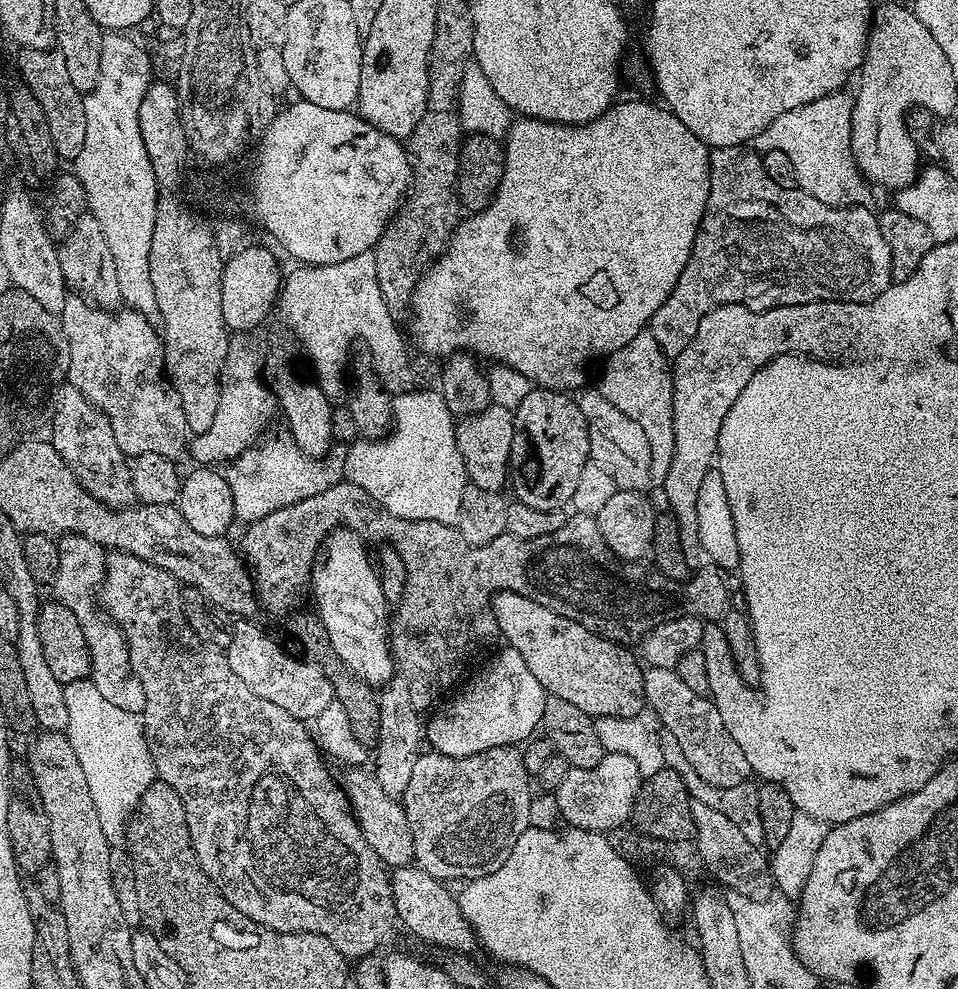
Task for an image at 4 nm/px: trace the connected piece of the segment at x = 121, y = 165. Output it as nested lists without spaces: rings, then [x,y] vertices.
[[[108,30],[102,38],[102,62],[98,82],[92,92],[84,96],[86,110],[86,142],[82,154],[74,162],[74,175],[82,182],[86,208],[91,216],[98,218],[102,234],[106,234],[106,243],[110,245],[110,255],[114,257],[114,266],[118,270],[118,290],[121,301],[131,311],[141,312],[152,318],[157,315],[154,298],[154,282],[150,282],[150,238],[154,234],[156,221],[156,203],[158,186],[154,178],[154,166],[150,164],[150,154],[142,142],[142,130],[138,122],[138,110],[142,98],[146,98],[148,85],[153,83],[152,60],[144,53],[140,44],[131,40],[131,35],[120,30]]]

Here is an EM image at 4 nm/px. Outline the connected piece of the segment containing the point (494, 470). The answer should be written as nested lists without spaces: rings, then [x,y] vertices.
[[[493,402],[486,410],[456,420],[458,454],[462,454],[462,462],[471,487],[500,492],[503,484],[505,487],[509,483],[514,438],[513,415],[513,409]]]

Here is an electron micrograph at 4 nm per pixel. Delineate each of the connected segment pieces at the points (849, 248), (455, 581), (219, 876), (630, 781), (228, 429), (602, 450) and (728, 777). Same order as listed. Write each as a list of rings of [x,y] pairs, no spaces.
[[[726,146],[725,148],[713,148],[708,153],[708,177],[710,178],[710,194],[706,202],[706,210],[702,222],[698,226],[698,234],[692,243],[690,258],[666,302],[658,306],[652,315],[650,330],[654,338],[658,338],[658,346],[664,351],[665,356],[675,358],[698,334],[698,322],[704,320],[704,315],[712,308],[726,306],[727,304],[741,304],[755,312],[765,312],[771,308],[781,308],[782,306],[794,306],[795,304],[805,304],[809,297],[844,297],[845,299],[863,300],[864,297],[875,296],[880,288],[884,287],[885,280],[888,278],[888,260],[892,257],[890,246],[886,246],[886,238],[882,238],[882,230],[877,213],[871,212],[868,206],[845,206],[835,208],[830,206],[827,199],[819,195],[804,191],[797,186],[794,188],[783,188],[766,174],[761,153],[748,146],[735,148]]]
[[[347,482],[331,486],[330,490],[303,498],[292,505],[282,506],[245,527],[248,529],[240,544],[238,540],[238,548],[254,577],[259,599],[265,605],[280,604],[285,610],[294,609],[294,602],[300,599],[301,585],[310,584],[312,569],[322,552],[322,541],[337,525],[348,528],[369,545],[394,549],[402,558],[406,580],[404,592],[390,616],[390,651],[395,671],[399,679],[406,682],[410,702],[414,702],[418,710],[430,707],[463,674],[464,663],[471,658],[472,652],[497,639],[496,619],[492,613],[492,597],[497,592],[513,592],[534,602],[542,602],[542,606],[586,626],[586,630],[625,646],[635,645],[647,632],[654,630],[654,626],[681,613],[710,622],[710,612],[706,612],[708,604],[700,604],[699,570],[693,571],[687,580],[679,584],[663,576],[655,567],[650,566],[646,571],[639,565],[628,565],[608,549],[594,516],[569,515],[564,524],[554,530],[554,534],[542,534],[542,538],[523,540],[505,534],[494,538],[494,542],[468,544],[459,528],[442,522],[392,516],[377,504],[373,496],[366,494],[366,490]]]
[[[129,552],[107,553],[104,562],[104,582],[98,588],[98,600],[114,624],[120,628],[122,640],[126,645],[129,666],[132,675],[142,684],[146,694],[146,706],[142,715],[144,736],[148,739],[148,749],[156,767],[156,775],[165,784],[176,791],[182,798],[182,806],[186,806],[186,826],[190,830],[190,842],[202,870],[212,880],[212,885],[224,895],[226,902],[234,906],[246,918],[258,922],[275,932],[317,932],[322,934],[338,949],[345,958],[359,958],[375,953],[383,942],[384,935],[397,923],[396,907],[392,897],[392,882],[389,869],[374,854],[370,842],[362,834],[356,817],[350,811],[347,796],[339,783],[332,781],[328,773],[325,757],[316,743],[309,725],[303,720],[294,718],[294,714],[286,714],[282,706],[274,706],[274,702],[266,702],[266,698],[258,698],[238,674],[230,666],[227,655],[221,649],[202,642],[194,630],[190,630],[190,622],[186,622],[186,614],[182,610],[180,597],[182,585],[166,570],[146,562]]]
[[[609,752],[593,768],[569,767],[566,778],[554,790],[559,819],[573,828],[602,833],[627,825],[641,783],[638,766],[624,754]]]
[[[236,341],[229,345],[227,358],[220,372],[220,390],[217,413],[210,429],[195,435],[189,443],[188,452],[200,466],[216,466],[218,462],[228,464],[237,459],[253,445],[278,405],[275,396],[264,379],[262,360],[246,345]]]
[[[585,387],[579,393],[578,403],[588,427],[591,463],[602,466],[602,470],[614,478],[617,490],[647,493],[653,487],[653,482],[650,474],[650,442],[646,442],[642,426],[638,426],[634,418],[626,418],[626,414],[622,414],[622,410],[618,410],[618,406],[614,406],[608,399],[602,398],[599,387]]]
[[[648,668],[644,673],[644,698],[647,707],[656,711],[662,728],[675,735],[698,778],[706,778],[710,786],[719,788],[749,783],[753,775],[750,762],[746,762],[746,754],[742,754],[738,742],[730,738],[722,714],[718,714],[715,703],[708,696],[694,694],[694,690],[687,688],[673,669]]]

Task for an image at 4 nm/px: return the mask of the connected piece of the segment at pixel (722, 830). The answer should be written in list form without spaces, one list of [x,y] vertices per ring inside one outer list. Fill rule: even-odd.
[[[693,800],[692,817],[694,818],[694,845],[700,860],[712,871],[712,876],[720,884],[729,888],[729,893],[753,898],[764,898],[774,888],[770,860],[762,851],[761,845],[747,841],[726,818],[726,814],[718,814],[711,806]]]

